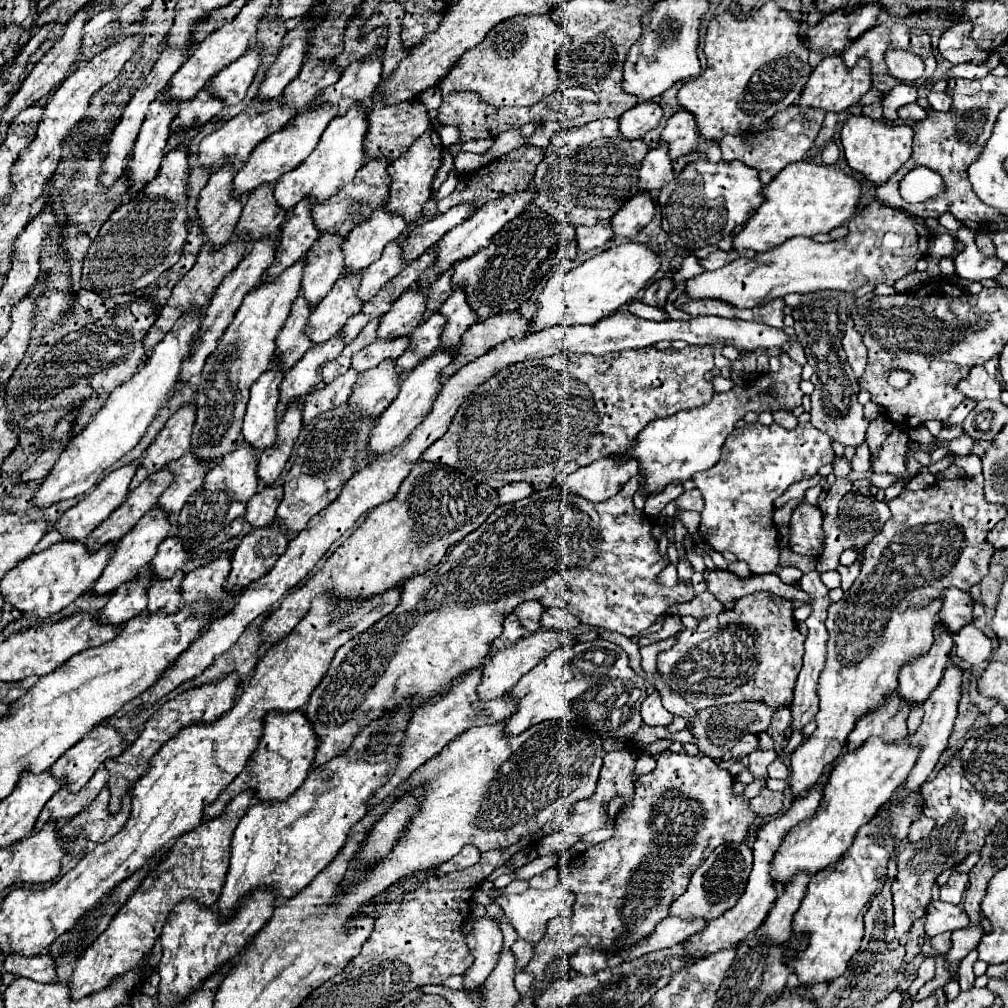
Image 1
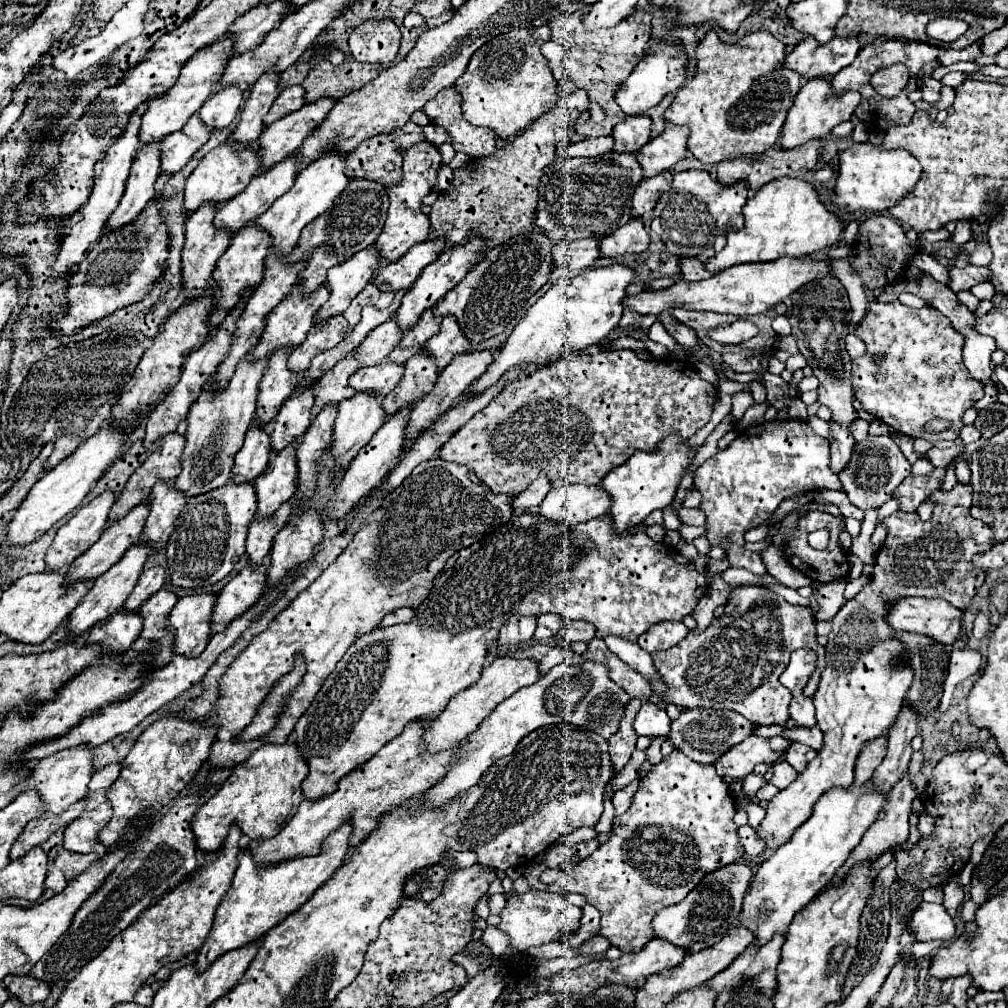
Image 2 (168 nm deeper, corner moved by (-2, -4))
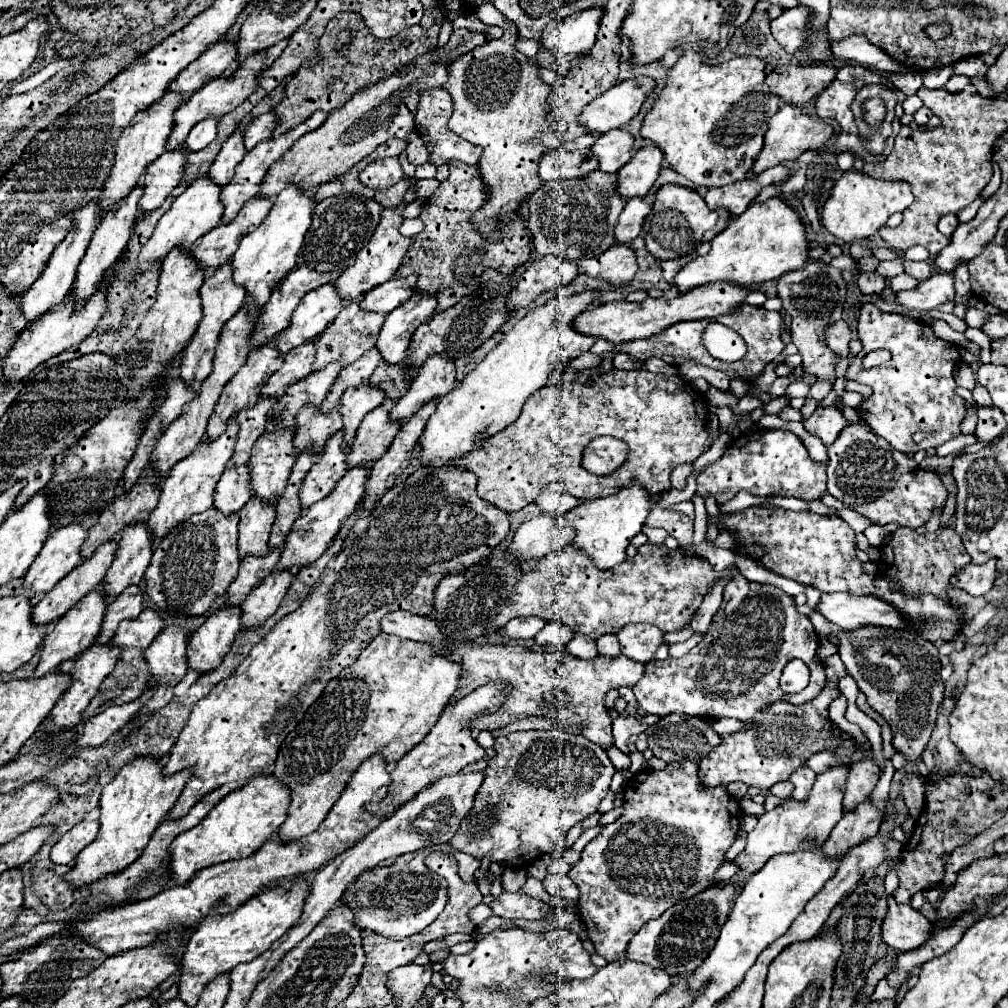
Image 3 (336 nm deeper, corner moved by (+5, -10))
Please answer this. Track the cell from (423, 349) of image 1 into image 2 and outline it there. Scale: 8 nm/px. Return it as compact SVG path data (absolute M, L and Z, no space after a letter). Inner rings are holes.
M419 350L419 354L411 356L405 362L405 374L403 374L399 386L395 386L395 390L391 390L391 394L387 394L387 398L383 398L383 408L391 416L401 406L405 406L409 402L411 404L417 402L423 394L427 394L431 390L431 386L435 384L435 378L437 378L435 360L431 358L431 354L427 354L427 350Z

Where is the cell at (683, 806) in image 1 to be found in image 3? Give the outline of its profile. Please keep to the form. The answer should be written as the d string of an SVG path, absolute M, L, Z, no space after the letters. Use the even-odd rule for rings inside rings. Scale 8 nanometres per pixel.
M684 760L684 762L670 762L664 770L660 772L652 772L652 770L646 770L646 772L638 772L634 774L626 786L624 786L624 812L622 816L612 822L612 824L606 824L600 832L600 836L596 836L594 840L590 840L586 844L586 848L582 850L582 860L570 868L570 878L572 882L578 886L580 890L580 918L588 930L588 938L592 940L596 952L608 960L608 962L614 962L614 960L624 960L626 958L626 946L628 942L632 940L632 936L648 922L648 920L654 920L656 916L662 916L664 910L668 910L670 906L674 906L676 902L680 900L686 900L686 898L692 898L696 896L698 892L702 892L704 888L708 888L712 884L712 876L714 872L720 868L720 864L724 862L724 854L726 850L734 844L736 840L736 832L741 828L740 820L742 820L742 808L740 804L736 802L736 798L732 798L728 794L728 790L722 786L722 788L708 788L706 792L700 792L698 790L698 762L690 762L690 760Z

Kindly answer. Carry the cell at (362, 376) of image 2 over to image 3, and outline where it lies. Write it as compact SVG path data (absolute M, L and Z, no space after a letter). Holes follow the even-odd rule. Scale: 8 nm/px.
M360 386L360 388L350 388L344 392L340 400L340 416L344 420L344 440L342 448L348 448L348 444L354 440L356 430L360 426L360 420L372 412L372 408L378 408L384 402L386 394L378 388L370 386Z

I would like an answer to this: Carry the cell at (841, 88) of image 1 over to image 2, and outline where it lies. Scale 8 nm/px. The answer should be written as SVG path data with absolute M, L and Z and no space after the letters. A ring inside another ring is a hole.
M827 78L809 80L807 84L801 86L799 94L795 96L793 106L787 112L787 120L785 120L785 126L783 126L779 146L795 148L799 144L805 144L811 138L827 136L837 124L841 124L845 120L851 120L855 108L859 106L859 98L861 98L861 94L855 94L855 92L847 92L847 94L841 94L841 96L833 94L831 82Z

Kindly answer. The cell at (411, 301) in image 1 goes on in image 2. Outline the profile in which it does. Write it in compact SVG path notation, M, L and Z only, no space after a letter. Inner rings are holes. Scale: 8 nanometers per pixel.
M389 318L387 322L383 322L383 326L377 326L375 330L371 330L371 334L367 334L363 344L359 346L357 360L361 362L361 366L375 366L383 362L397 346L399 338L403 338L403 334L405 332L399 330L395 318Z

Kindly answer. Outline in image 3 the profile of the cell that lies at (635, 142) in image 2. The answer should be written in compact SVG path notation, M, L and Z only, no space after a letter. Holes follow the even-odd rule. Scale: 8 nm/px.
M612 130L598 136L590 150L600 164L600 170L614 174L632 158L632 144L634 138L628 130Z

